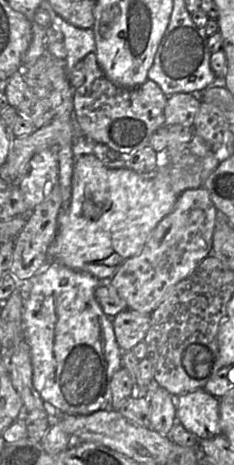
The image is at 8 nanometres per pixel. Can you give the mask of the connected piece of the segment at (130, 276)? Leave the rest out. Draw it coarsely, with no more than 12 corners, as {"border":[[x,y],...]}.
{"border":[[182,192],[108,281],[151,314],[212,253],[217,209]]}

